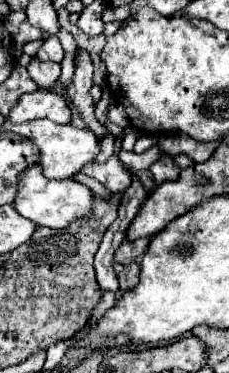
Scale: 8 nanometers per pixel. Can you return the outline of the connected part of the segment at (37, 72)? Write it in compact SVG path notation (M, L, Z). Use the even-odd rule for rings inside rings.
M32 59L28 65L28 73L40 89L52 89L52 85L60 77L60 63L50 63L50 61L44 63L44 61Z

